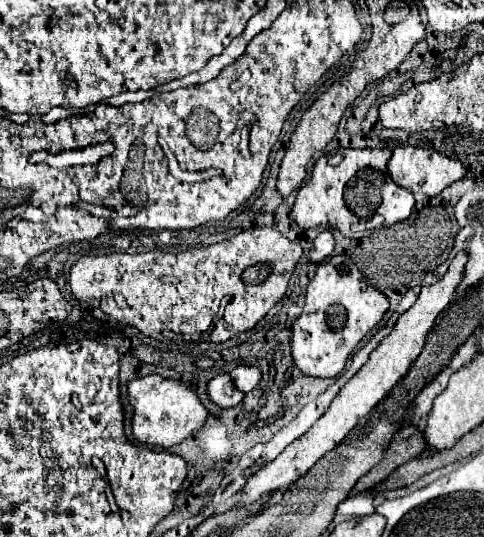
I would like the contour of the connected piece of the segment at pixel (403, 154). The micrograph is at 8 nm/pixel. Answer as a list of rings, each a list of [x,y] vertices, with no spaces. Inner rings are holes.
[[[407,146],[407,148],[393,150],[393,156],[389,160],[389,172],[391,172],[391,178],[395,180],[395,184],[411,190],[413,194],[437,196],[437,194],[441,194],[443,188],[447,188],[449,184],[453,184],[465,176],[465,166],[459,160],[439,154],[437,150]]]

